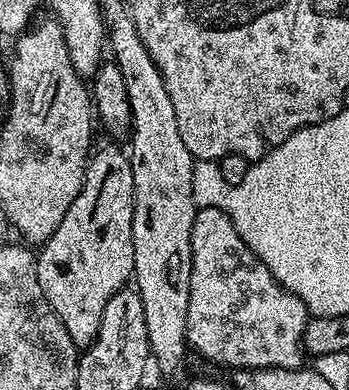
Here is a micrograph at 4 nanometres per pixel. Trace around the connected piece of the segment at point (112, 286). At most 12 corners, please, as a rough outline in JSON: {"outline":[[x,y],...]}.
{"outline":[[88,160],[35,255],[78,349],[134,278],[133,164]]}

